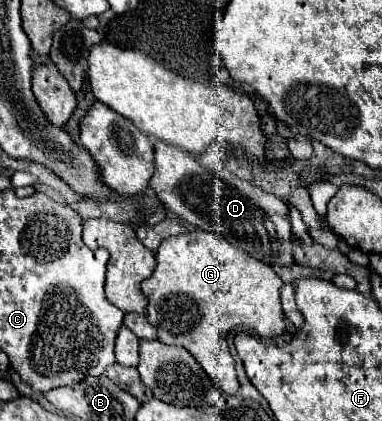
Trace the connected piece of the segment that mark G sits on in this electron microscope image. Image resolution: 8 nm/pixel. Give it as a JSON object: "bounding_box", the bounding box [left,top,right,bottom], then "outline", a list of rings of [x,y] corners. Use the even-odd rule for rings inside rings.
{"bounding_box":[142,230,284,394],"outline":[[[194,230],[182,236],[166,238],[156,252],[156,270],[150,278],[142,282],[142,292],[148,296],[146,318],[158,330],[158,340],[164,344],[176,344],[186,348],[196,362],[214,378],[224,394],[238,394],[240,384],[234,370],[234,360],[228,352],[224,330],[234,324],[248,324],[262,338],[272,338],[284,332],[284,314],[280,306],[280,286],[282,280],[272,266],[260,262],[254,256],[248,256],[242,250],[236,250],[224,238],[210,232]]]}

